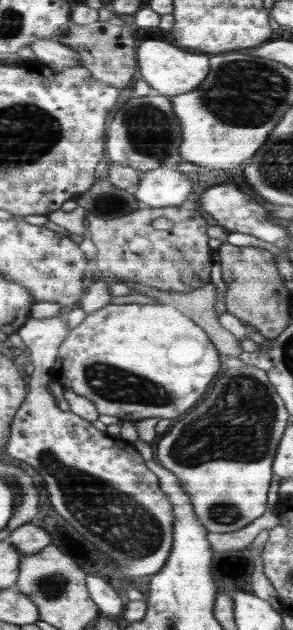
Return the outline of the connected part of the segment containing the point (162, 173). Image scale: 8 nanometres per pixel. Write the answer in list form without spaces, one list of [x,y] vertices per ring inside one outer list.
[[[160,167],[142,173],[140,183],[132,191],[142,206],[186,206],[193,197],[192,185],[186,174],[172,168]]]

